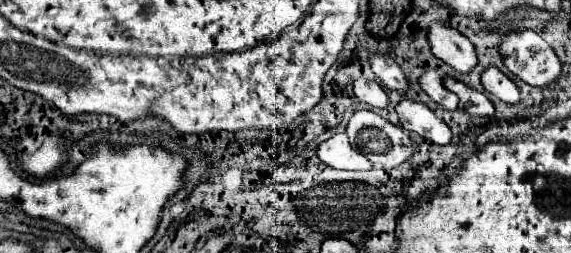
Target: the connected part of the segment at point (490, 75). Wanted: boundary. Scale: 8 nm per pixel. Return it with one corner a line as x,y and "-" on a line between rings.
488,67
486,71
482,71
480,75
480,81
484,85
484,89
488,93
492,93
494,97
502,99
504,103
518,103
520,101
520,91
518,87
514,85
514,81
510,81
498,67

